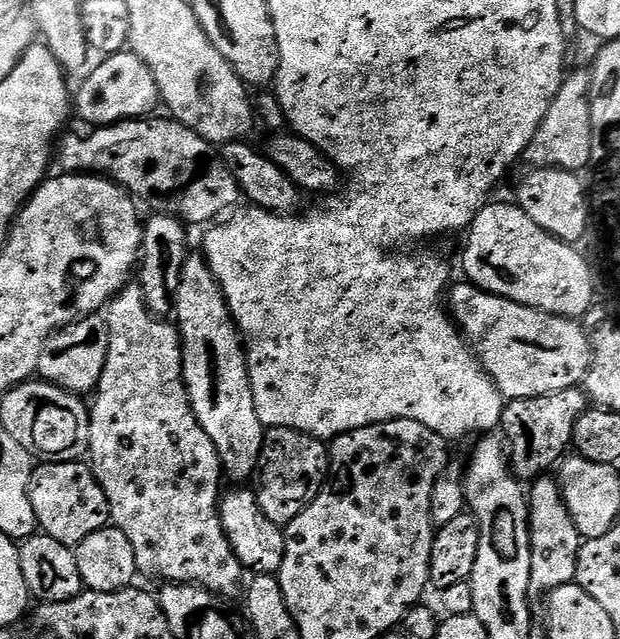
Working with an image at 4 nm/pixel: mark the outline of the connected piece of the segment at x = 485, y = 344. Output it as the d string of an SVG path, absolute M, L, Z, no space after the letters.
M472 283L454 284L447 293L447 308L454 321L463 330L481 366L493 378L502 397L509 401L531 399L539 395L551 395L555 391L576 389L582 384L593 362L593 344L580 320L545 313L542 309L532 309L515 303L506 297L488 293Z

